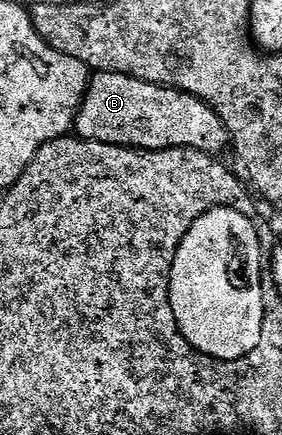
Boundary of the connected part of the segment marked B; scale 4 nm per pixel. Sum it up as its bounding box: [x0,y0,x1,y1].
[73,72,231,154]

